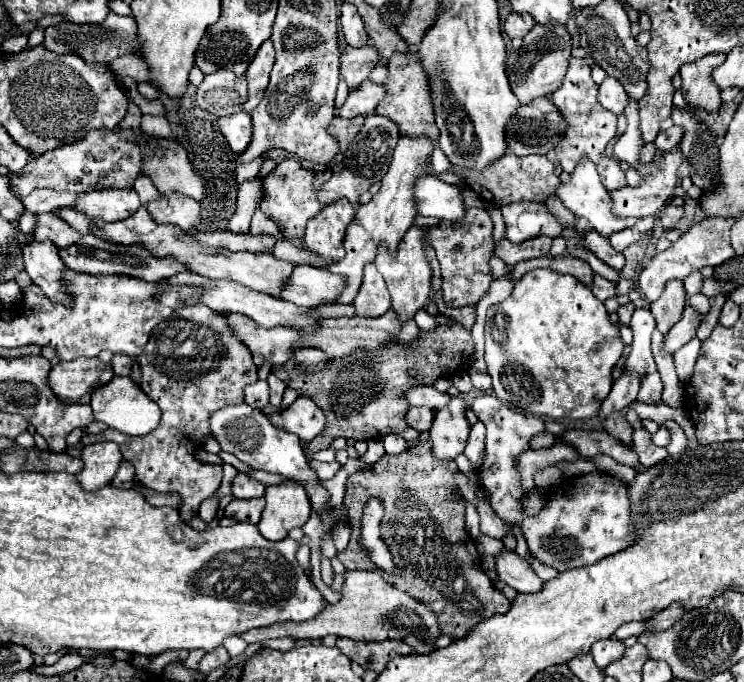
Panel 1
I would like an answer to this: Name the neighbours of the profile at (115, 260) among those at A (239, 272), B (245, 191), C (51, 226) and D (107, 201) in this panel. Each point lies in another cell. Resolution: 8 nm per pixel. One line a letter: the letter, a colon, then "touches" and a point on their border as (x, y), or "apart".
A: touches (146, 250)
B: apart
C: touches (70, 245)
D: apart

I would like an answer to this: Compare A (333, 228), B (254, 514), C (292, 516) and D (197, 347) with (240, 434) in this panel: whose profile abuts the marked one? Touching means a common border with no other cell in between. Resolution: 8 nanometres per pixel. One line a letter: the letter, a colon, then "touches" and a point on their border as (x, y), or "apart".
A: apart
B: apart
C: touches (304, 489)
D: touches (218, 408)

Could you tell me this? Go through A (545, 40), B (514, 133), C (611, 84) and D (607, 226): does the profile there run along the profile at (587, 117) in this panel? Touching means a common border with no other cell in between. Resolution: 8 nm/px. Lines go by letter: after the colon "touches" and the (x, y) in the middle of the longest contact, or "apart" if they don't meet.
A: touches (563, 79)
B: touches (561, 118)
C: touches (602, 105)
D: touches (596, 169)

